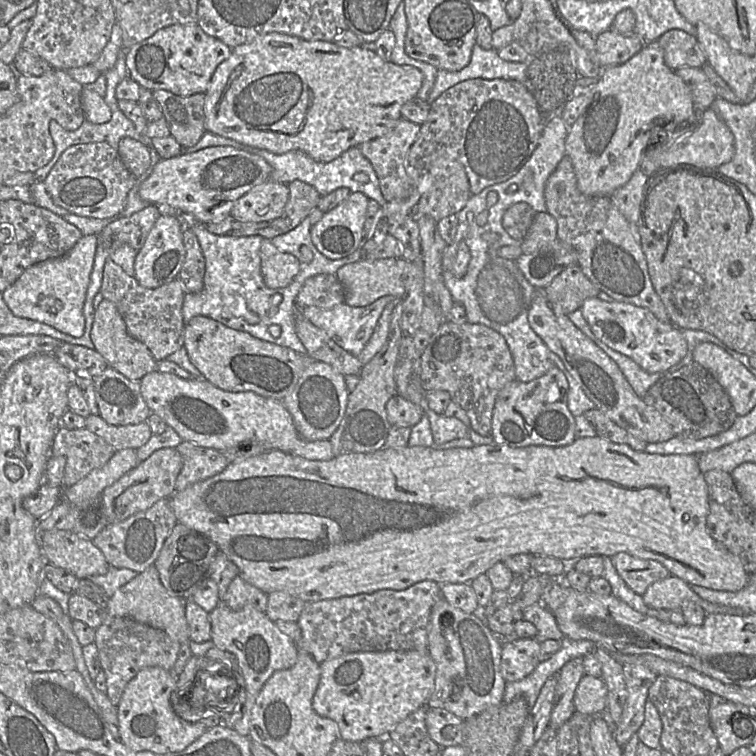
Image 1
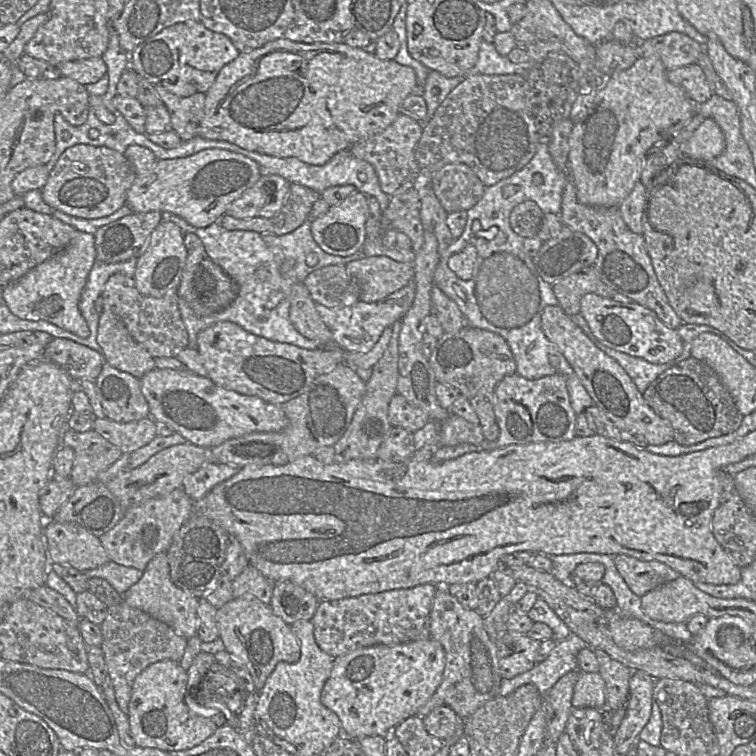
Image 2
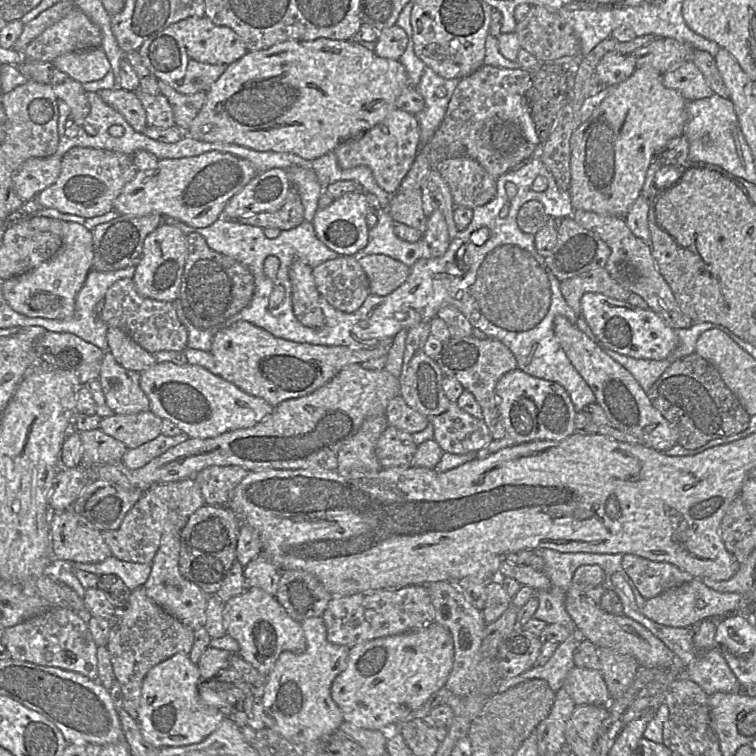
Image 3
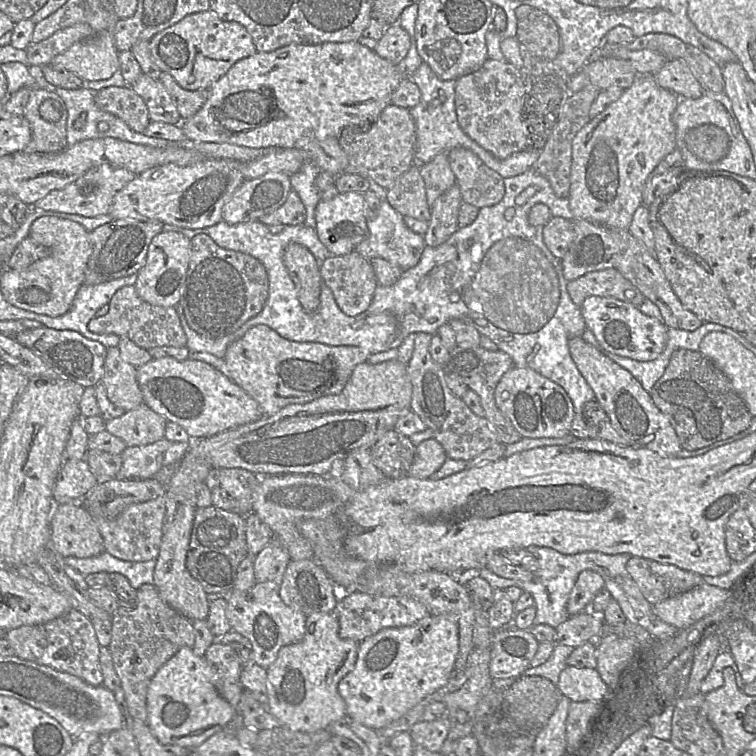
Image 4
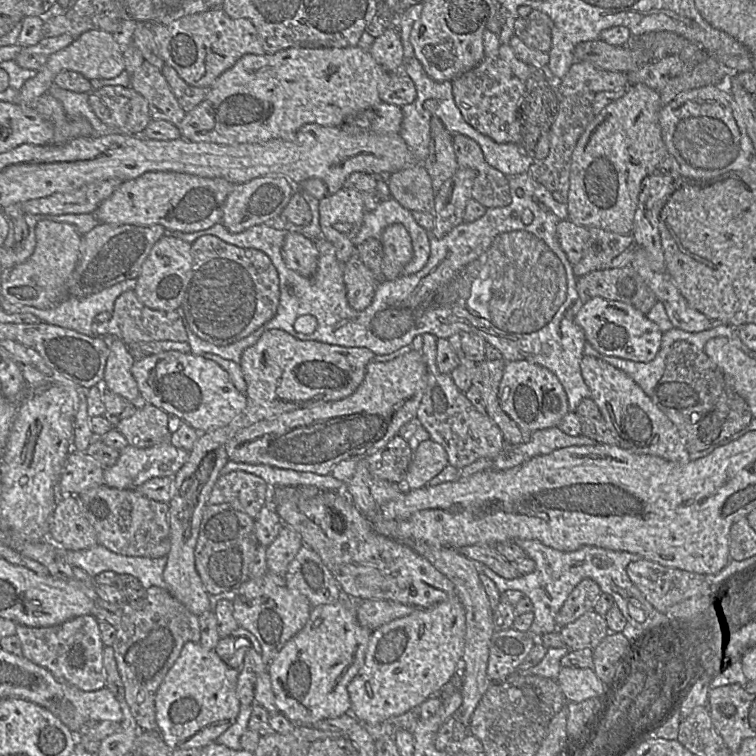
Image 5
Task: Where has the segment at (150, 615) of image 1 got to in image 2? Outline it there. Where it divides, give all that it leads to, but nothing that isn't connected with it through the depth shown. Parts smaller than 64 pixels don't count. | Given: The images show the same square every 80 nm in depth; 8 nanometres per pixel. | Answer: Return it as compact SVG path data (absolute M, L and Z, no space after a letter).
M167 552L157 554L148 563L140 580L123 594L123 601L166 623L182 637L189 639L197 634L199 598L185 592L172 582Z

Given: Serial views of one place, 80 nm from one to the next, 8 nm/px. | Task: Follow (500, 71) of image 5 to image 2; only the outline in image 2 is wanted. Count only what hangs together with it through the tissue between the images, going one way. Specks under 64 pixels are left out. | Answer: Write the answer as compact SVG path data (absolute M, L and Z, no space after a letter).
M467 76L447 95L433 117L423 124L409 173L397 191L389 196L389 204L382 211L381 233L388 230L394 220L413 209L419 210L434 173L444 165L466 164L485 187L490 187L521 170L534 156L540 140L531 113L530 86L526 76Z

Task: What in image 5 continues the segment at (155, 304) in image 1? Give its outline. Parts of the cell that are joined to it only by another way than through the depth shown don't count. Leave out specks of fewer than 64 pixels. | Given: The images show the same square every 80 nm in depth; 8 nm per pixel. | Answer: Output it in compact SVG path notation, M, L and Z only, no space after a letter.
M134 290L120 294L115 300L111 318L106 322L95 322L94 320L92 331L96 336L112 336L126 345L153 341L188 341L180 311L150 309L139 301Z

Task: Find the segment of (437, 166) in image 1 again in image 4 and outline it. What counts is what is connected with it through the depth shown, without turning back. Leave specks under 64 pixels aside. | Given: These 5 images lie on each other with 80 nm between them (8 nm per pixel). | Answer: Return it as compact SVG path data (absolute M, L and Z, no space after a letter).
M455 148L448 153L448 160L464 203L482 208L495 205L503 199L504 178L474 152Z

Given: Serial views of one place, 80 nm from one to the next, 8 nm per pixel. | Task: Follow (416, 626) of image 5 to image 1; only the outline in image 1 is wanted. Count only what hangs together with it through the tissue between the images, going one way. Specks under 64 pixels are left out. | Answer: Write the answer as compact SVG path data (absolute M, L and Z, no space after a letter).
M367 651L348 653L320 663L320 680L312 699L317 714L327 717L339 726L343 740L363 742L370 738L384 738L411 713L426 707L435 686L436 664L426 651Z

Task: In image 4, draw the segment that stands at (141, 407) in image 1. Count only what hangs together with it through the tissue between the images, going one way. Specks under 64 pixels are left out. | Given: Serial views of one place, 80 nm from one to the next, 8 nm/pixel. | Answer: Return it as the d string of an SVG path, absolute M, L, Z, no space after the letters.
M117 346L107 348L101 383L110 402L126 412L144 404L136 368L121 358Z

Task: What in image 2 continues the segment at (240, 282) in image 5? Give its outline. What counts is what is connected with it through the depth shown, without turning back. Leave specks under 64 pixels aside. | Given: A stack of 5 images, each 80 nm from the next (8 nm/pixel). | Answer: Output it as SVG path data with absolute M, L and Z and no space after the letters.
M185 233L184 243L187 258L177 289L179 298L184 299L198 316L209 316L224 309L237 297L237 284L210 259L203 242L196 234Z

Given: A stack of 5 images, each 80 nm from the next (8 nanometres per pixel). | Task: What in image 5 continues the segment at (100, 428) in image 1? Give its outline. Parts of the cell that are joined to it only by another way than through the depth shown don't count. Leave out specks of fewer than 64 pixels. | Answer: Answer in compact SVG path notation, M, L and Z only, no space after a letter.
M138 403L136 412L113 427L127 440L129 446L140 449L170 443L168 415L152 405Z

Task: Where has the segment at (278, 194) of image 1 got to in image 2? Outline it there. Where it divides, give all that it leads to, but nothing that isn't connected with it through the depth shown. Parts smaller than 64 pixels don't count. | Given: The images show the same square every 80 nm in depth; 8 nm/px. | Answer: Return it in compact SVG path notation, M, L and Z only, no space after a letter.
M276 174L261 175L252 187L229 205L226 214L238 219L273 217L287 199L290 184Z

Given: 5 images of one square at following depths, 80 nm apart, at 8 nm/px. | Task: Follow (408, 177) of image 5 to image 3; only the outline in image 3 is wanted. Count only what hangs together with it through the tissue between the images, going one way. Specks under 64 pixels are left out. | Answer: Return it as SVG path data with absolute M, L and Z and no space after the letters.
M421 189L393 194L388 210L395 223L405 224L422 234L425 232L428 217L423 212Z

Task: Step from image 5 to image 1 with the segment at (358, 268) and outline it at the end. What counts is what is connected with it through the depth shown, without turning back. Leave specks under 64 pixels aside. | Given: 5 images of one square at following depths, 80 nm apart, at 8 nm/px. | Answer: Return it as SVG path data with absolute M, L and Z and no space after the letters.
M318 274L308 278L298 296L297 310L307 306L329 309L345 301L344 288L336 274Z

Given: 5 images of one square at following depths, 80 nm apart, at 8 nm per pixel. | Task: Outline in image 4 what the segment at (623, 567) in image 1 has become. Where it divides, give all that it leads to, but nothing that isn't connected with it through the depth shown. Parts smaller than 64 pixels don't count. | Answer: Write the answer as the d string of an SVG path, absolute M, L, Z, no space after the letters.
M632 556L626 570L651 605L704 583L703 576L697 573L641 557Z

